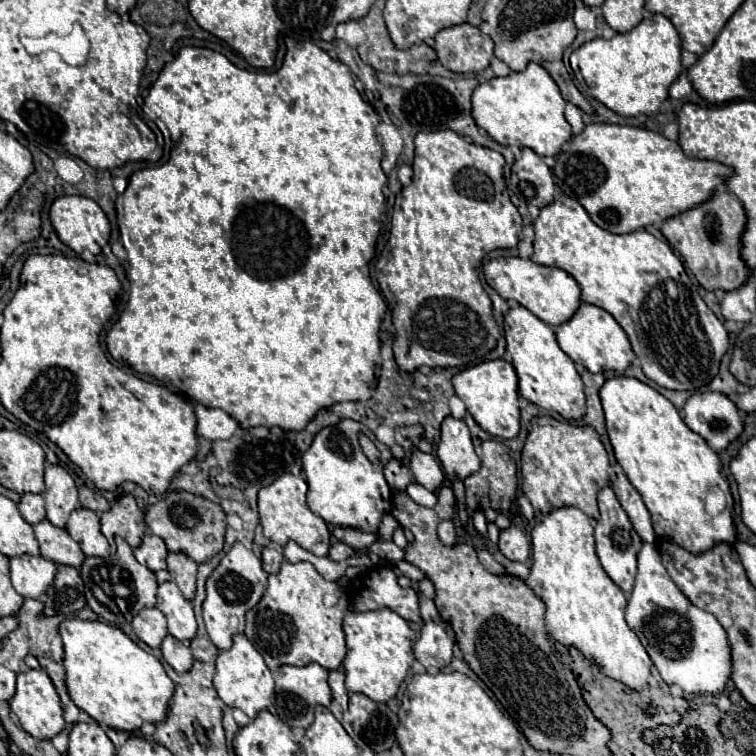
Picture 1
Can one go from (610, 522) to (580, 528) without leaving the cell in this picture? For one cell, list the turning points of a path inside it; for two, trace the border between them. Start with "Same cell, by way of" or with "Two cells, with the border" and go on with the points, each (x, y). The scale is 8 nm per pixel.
Two cells, with the border (594, 522), (597, 557), (607, 575), (627, 595)

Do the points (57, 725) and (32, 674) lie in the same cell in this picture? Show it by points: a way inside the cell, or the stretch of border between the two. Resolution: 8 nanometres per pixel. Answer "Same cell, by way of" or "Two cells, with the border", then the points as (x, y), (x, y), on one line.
Same cell, by way of (49, 720), (50, 696)

